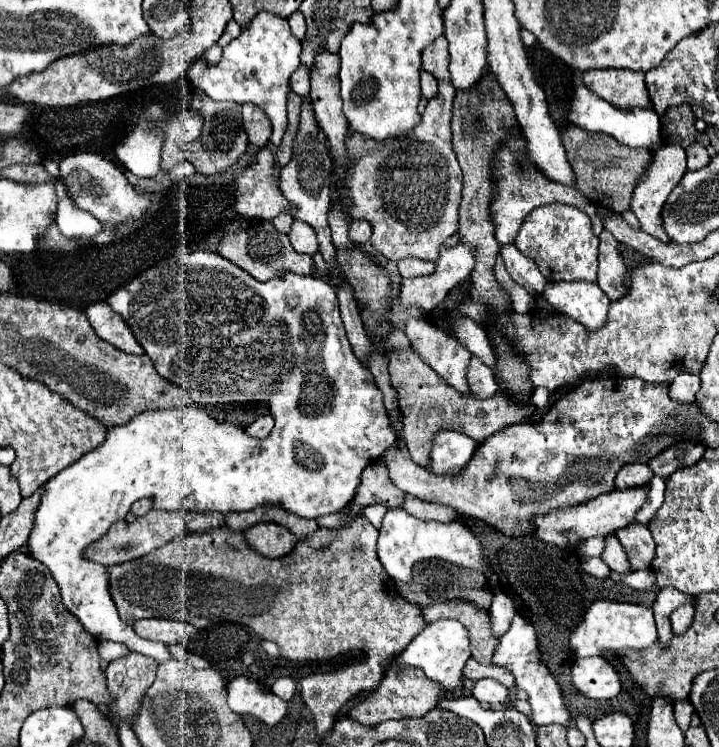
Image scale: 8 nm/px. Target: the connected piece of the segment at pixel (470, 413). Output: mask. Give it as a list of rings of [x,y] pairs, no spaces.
[[[396,351],[392,355],[388,369],[390,369],[390,383],[398,391],[400,411],[404,417],[403,441],[413,461],[420,466],[430,465],[432,441],[440,431],[458,431],[482,443],[486,437],[494,435],[496,431],[508,425],[528,421],[536,411],[532,399],[524,399],[524,401],[514,399],[508,389],[500,389],[492,399],[484,399],[484,401],[472,395],[460,395],[454,387],[446,385],[438,377],[438,373],[432,367],[428,367],[414,351]]]

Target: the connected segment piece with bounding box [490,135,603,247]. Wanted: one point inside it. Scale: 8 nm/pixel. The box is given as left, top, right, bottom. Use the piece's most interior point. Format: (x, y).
(519, 186)

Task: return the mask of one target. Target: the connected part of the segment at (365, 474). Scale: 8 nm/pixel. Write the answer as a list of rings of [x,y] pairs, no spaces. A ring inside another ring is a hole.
[[[372,463],[362,471],[362,483],[356,491],[356,497],[350,501],[348,509],[344,509],[344,515],[360,515],[360,511],[368,505],[384,505],[386,509],[402,507],[404,505],[404,493],[398,491],[398,487],[390,481],[386,469]]]

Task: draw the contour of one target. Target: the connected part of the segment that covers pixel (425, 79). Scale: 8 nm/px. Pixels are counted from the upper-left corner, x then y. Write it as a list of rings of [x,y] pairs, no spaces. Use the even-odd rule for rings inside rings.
[[[422,71],[420,73],[420,79],[422,79],[422,93],[424,97],[434,97],[438,93],[438,81],[434,79],[434,75],[430,75],[428,71]]]

